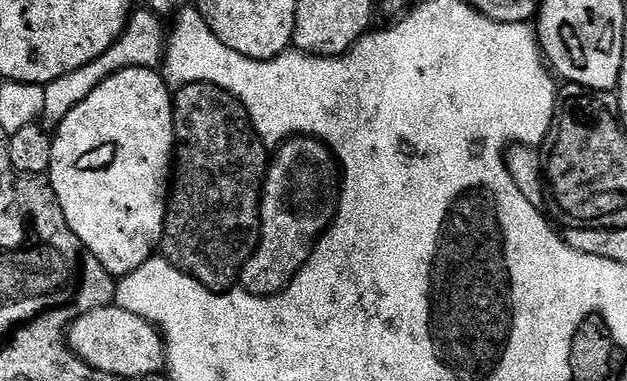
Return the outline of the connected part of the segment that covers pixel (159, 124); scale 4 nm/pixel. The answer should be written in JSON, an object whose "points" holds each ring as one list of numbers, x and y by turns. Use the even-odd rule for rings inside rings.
{"points":[[125,68,107,78,84,102,80,102,58,125,52,136,52,162,48,173,48,183,54,189,56,198,62,207,64,218,72,230,72,234,82,237,85,251,95,256,99,262,106,265,106,271,115,278,127,276,134,272,144,262,155,255,161,245,166,231,166,206,172,187,172,165,176,160,176,145,174,143,174,96,161,71,152,68]]}

